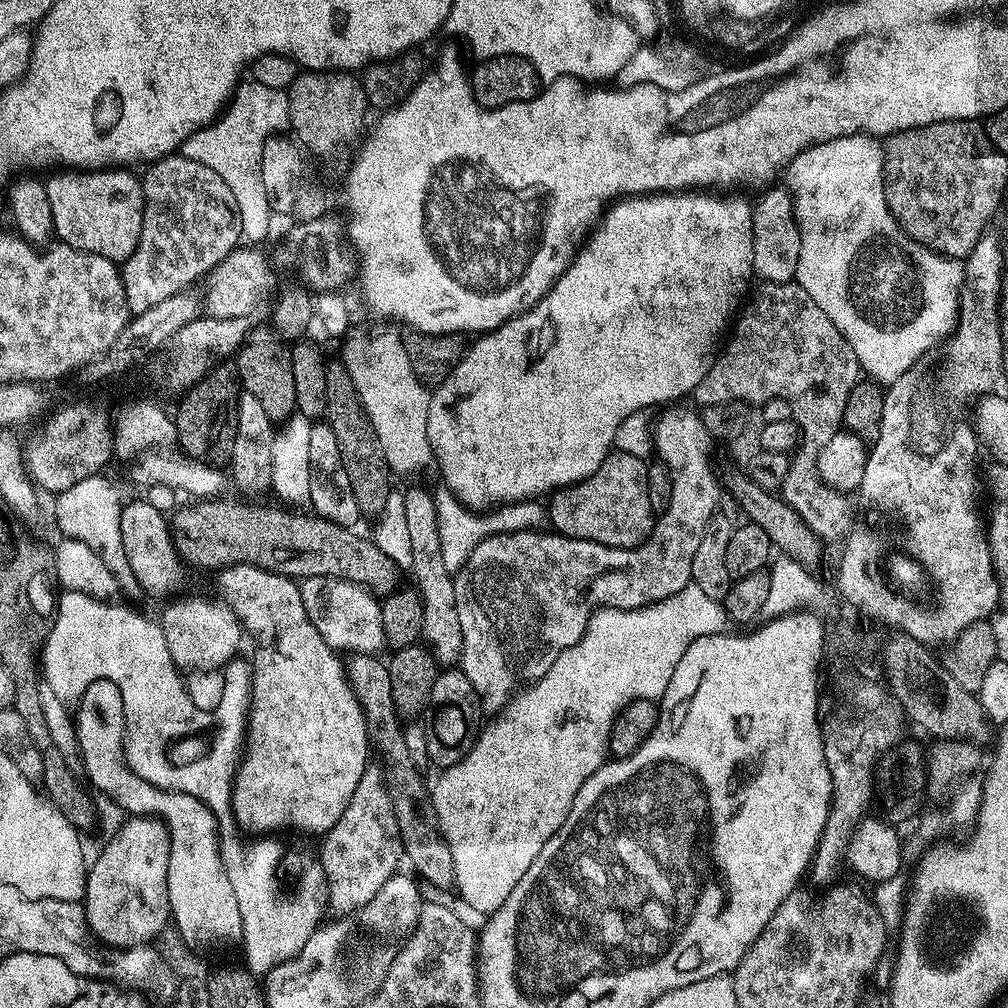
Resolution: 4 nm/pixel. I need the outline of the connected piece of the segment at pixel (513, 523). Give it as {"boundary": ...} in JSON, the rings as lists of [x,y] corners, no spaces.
{"boundary":[[[440,486],[435,489],[436,509],[438,510],[438,538],[442,542],[442,559],[446,570],[453,574],[466,562],[466,558],[486,538],[499,532],[518,532],[532,530],[542,520],[542,508],[536,500],[519,500],[513,504],[502,504],[491,510],[473,510],[468,507],[451,491]]]}

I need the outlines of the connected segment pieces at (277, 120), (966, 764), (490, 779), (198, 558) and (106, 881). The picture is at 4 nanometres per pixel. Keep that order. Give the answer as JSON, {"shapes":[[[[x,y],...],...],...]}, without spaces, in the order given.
{"shapes":[[[[245,79],[236,85],[220,115],[191,132],[178,149],[179,155],[210,166],[210,170],[230,186],[230,194],[234,194],[234,202],[238,202],[241,237],[252,246],[263,245],[274,221],[262,186],[262,148],[269,135],[283,133],[289,127],[287,98],[285,90],[270,90],[270,86],[262,86],[262,82]]],[[[942,742],[935,746],[926,764],[925,793],[930,800],[932,798],[936,803],[942,804],[943,808],[935,810],[932,820],[924,820],[925,817],[920,816],[897,825],[900,857],[905,865],[919,863],[929,851],[930,842],[944,835],[947,830],[960,828],[968,823],[971,825],[979,817],[987,785],[987,763],[986,756],[984,760],[981,753],[983,751],[966,742],[955,744]]],[[[693,583],[687,584],[678,594],[657,604],[650,604],[647,608],[606,608],[593,613],[588,630],[583,638],[576,643],[576,647],[558,654],[558,662],[554,662],[554,666],[550,666],[548,673],[541,680],[525,687],[523,691],[514,696],[511,703],[493,719],[496,721],[489,728],[487,725],[477,735],[471,750],[457,764],[443,769],[439,773],[440,777],[437,778],[436,785],[433,783],[430,788],[432,805],[436,811],[438,826],[450,846],[450,854],[454,857],[455,891],[460,891],[461,898],[474,911],[484,912],[483,914],[496,912],[502,906],[502,902],[506,902],[506,898],[510,898],[510,890],[514,890],[514,886],[518,886],[522,874],[526,874],[526,870],[530,870],[530,862],[534,862],[534,858],[538,858],[542,846],[546,846],[546,842],[550,842],[550,838],[554,838],[554,834],[562,826],[562,822],[566,822],[566,814],[570,814],[570,810],[574,806],[574,798],[578,794],[578,790],[582,790],[582,782],[586,782],[586,778],[594,775],[609,759],[608,735],[610,726],[618,713],[632,700],[659,701],[666,686],[670,686],[670,674],[674,674],[674,666],[678,666],[682,654],[686,654],[686,650],[690,650],[690,642],[703,636],[721,635],[725,631],[724,624],[726,625],[726,617],[721,601],[711,600]]],[[[200,498],[195,502],[188,502],[185,508],[183,508],[183,506],[177,507],[176,510],[171,513],[170,531],[172,533],[172,544],[176,548],[177,557],[179,557],[185,565],[193,564],[196,568],[216,568],[215,570],[223,570],[235,564],[249,564],[255,568],[265,568],[268,572],[277,572],[280,576],[290,576],[293,578],[303,578],[305,576],[333,576],[339,580],[349,580],[355,584],[360,584],[363,588],[368,589],[369,592],[380,598],[389,596],[391,592],[396,591],[398,587],[398,581],[396,581],[398,569],[396,564],[394,561],[391,561],[371,539],[366,538],[366,540],[363,540],[363,538],[356,533],[356,530],[344,528],[341,524],[331,524],[329,520],[322,520],[315,514],[307,514],[308,516],[291,516],[288,512],[278,512],[274,508],[258,508],[254,504],[235,504],[232,500],[224,499],[225,498]]],[[[134,816],[112,836],[112,841],[100,852],[96,861],[91,861],[84,882],[84,917],[88,920],[88,931],[97,941],[101,940],[109,949],[127,950],[137,946],[148,946],[152,939],[170,924],[168,906],[168,867],[170,866],[170,834],[161,820],[150,816]]]]}

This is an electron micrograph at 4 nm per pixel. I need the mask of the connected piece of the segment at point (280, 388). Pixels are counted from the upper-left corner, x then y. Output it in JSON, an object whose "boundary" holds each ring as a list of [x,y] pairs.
{"boundary":[[[253,327],[235,353],[234,363],[243,391],[262,402],[263,409],[273,422],[282,422],[296,412],[292,353],[289,345],[271,327]]]}

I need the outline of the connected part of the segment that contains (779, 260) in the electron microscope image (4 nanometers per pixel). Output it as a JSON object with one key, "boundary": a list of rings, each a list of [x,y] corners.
{"boundary":[[[787,187],[768,188],[760,201],[752,204],[753,273],[766,284],[791,284],[798,270],[800,224],[796,220],[796,203]]]}

